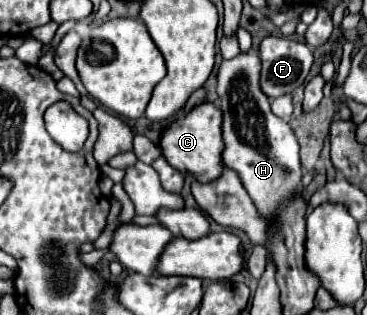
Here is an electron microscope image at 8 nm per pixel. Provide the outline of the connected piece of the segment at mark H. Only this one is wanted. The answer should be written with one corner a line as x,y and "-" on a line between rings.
254,51
238,53
230,61
222,61
218,67
216,93
220,97
220,109
224,115
222,123
222,161
232,167
246,191
252,195
258,211
268,217
276,211
282,199
300,193
300,147
292,127
278,119
270,111
270,97
260,89
260,57

